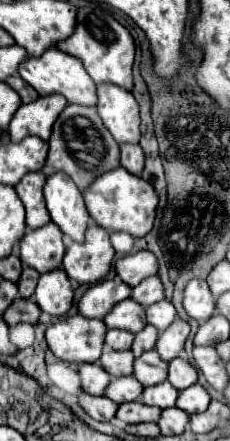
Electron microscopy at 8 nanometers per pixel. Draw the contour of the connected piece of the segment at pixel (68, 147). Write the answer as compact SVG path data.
M68 105L56 119L48 145L50 151L42 173L54 175L56 171L64 171L78 185L80 191L88 189L88 185L92 185L92 179L98 179L100 175L104 175L104 171L112 171L120 165L118 143L106 131L104 123L96 113L96 107Z

